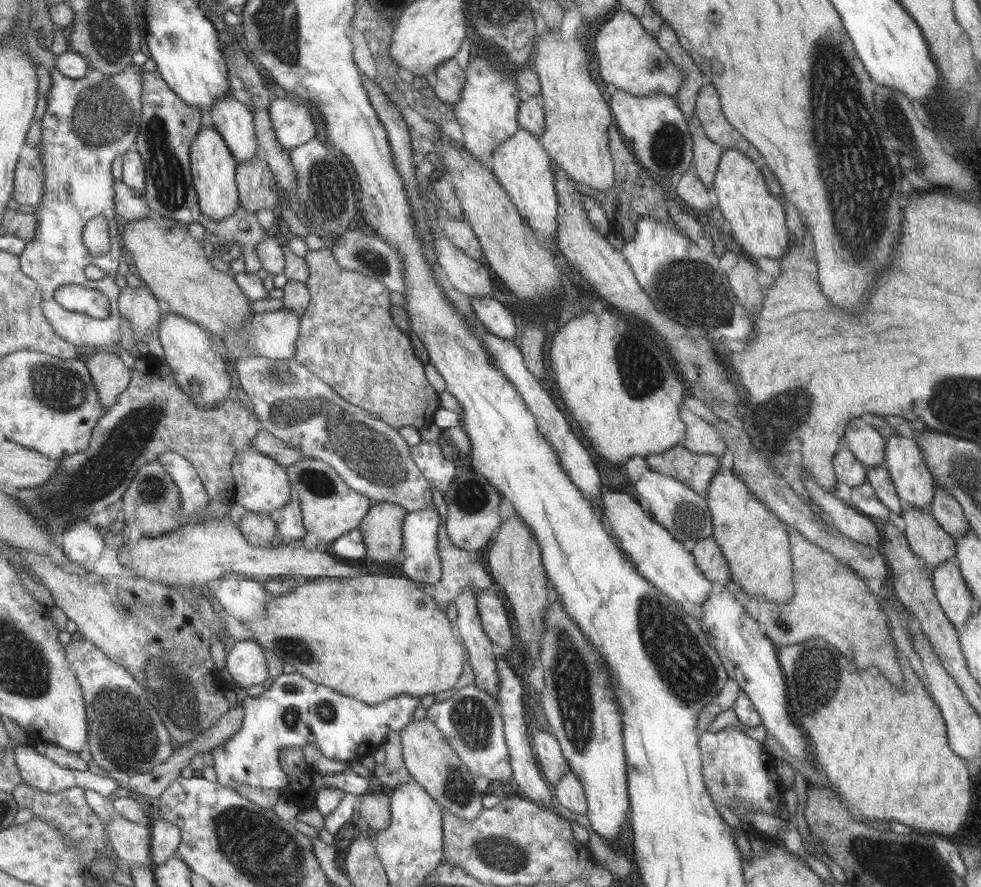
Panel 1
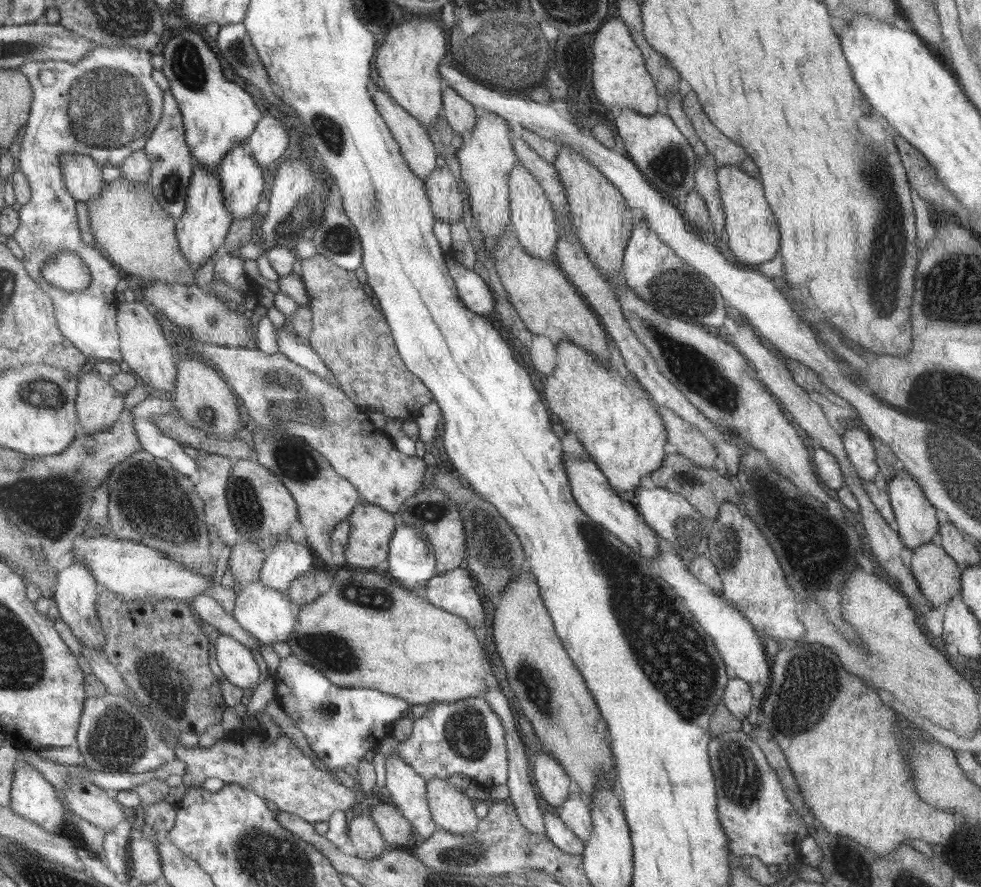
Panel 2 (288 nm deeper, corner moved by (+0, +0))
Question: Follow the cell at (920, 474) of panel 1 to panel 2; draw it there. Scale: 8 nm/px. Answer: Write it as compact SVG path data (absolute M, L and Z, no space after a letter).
M899 470L897 476L893 476L887 482L887 490L893 512L895 512L895 524L893 528L897 530L899 538L903 540L905 548L915 550L923 544L929 544L929 540L937 534L937 508L933 508L933 504L929 504L929 500L925 500L925 496L921 494L921 486L915 482L915 478L907 472L907 470Z

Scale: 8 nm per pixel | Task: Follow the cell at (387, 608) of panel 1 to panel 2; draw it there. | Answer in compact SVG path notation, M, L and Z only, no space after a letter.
M343 566L333 578L335 582L327 594L313 604L301 606L301 624L297 634L287 642L293 654L323 670L341 688L365 686L371 690L385 690L385 694L397 694L411 706L437 706L487 694L489 672L485 664L489 662L489 654L477 638L477 632L467 624L467 618L433 606L429 598L419 598L405 586L395 586L389 574Z

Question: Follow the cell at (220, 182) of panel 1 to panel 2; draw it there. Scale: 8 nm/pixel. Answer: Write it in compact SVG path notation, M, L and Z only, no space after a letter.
M195 164L195 176L189 188L187 198L187 210L177 222L177 238L181 244L181 252L187 256L193 268L199 264L205 264L207 260L215 258L219 252L223 252L223 246L227 244L231 226L235 224L233 214L229 212L225 204L225 190L221 184L221 174L217 170L207 170L203 164Z

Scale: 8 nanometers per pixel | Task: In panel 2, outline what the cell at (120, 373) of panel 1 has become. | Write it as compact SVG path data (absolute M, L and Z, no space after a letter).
M99 372L83 374L79 380L77 410L85 434L99 434L113 428L125 412L125 396L121 396L115 386L109 384L109 378Z

